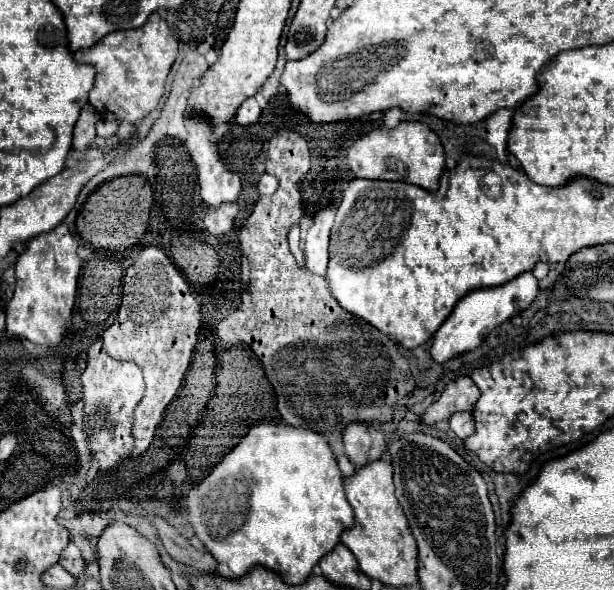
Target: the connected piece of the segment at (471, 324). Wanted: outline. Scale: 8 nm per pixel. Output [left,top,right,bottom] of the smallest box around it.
[430,272,538,364]

